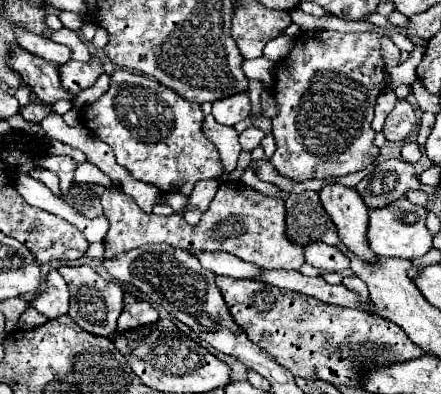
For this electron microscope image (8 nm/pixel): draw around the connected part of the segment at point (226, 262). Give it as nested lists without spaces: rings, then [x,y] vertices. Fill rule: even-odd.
[[[194,253],[194,257],[198,257],[198,261],[206,269],[212,269],[212,273],[234,277],[234,279],[256,279],[256,273],[262,271],[252,263],[236,259],[234,255],[228,253]]]

